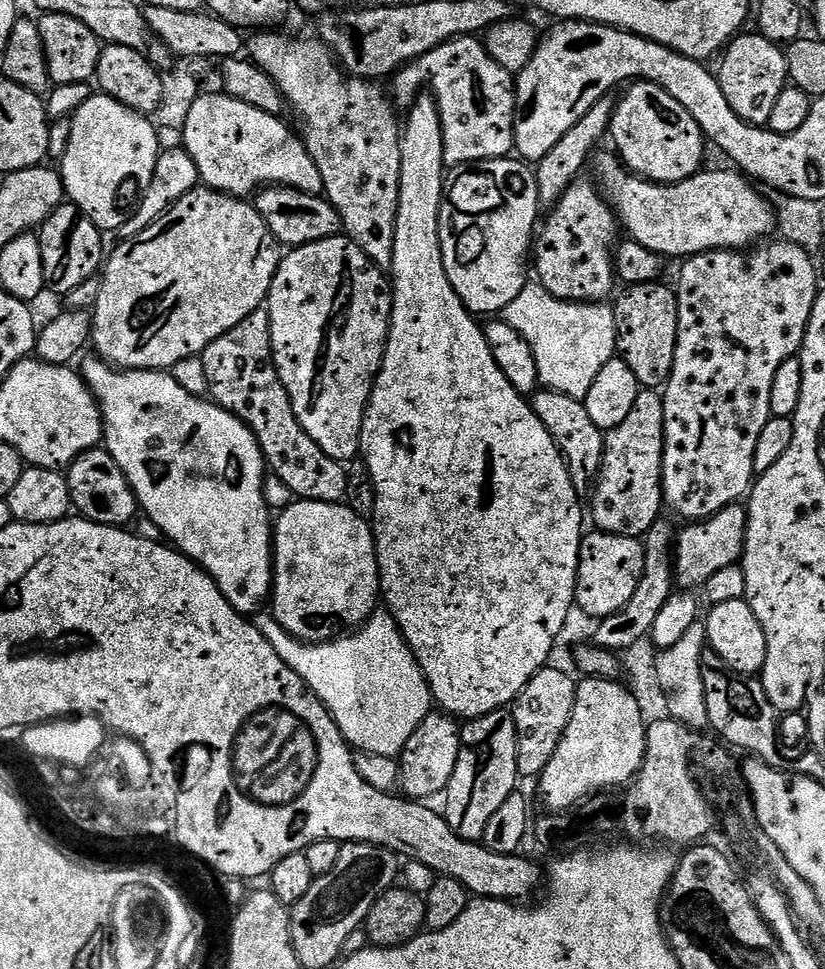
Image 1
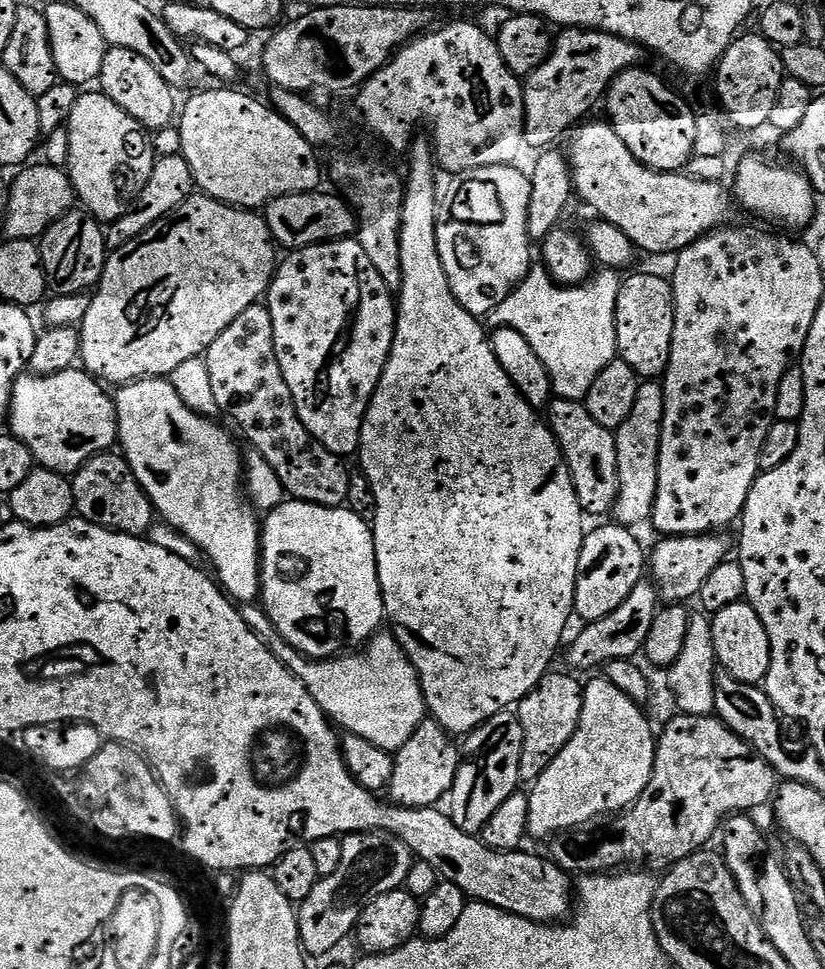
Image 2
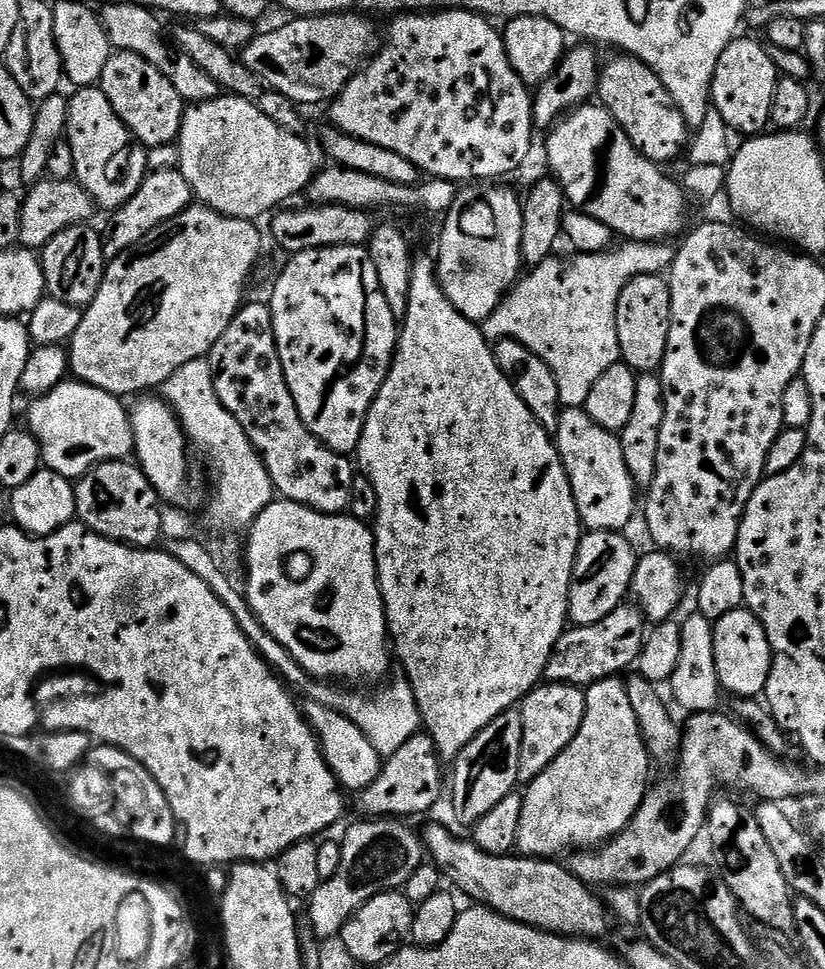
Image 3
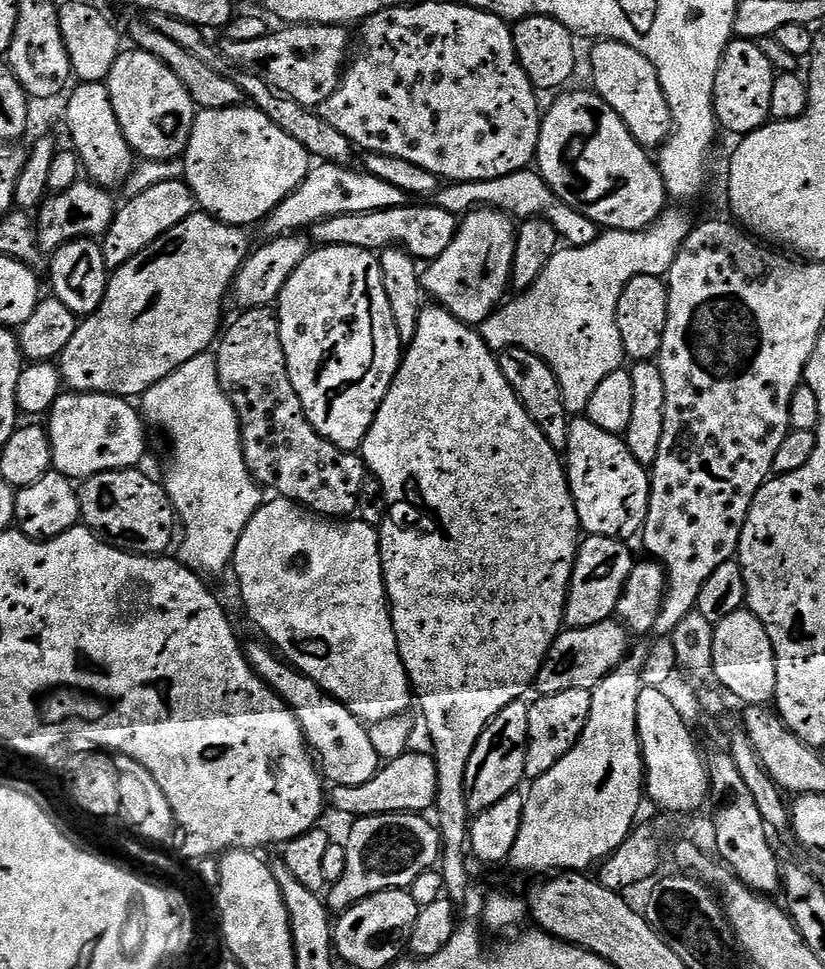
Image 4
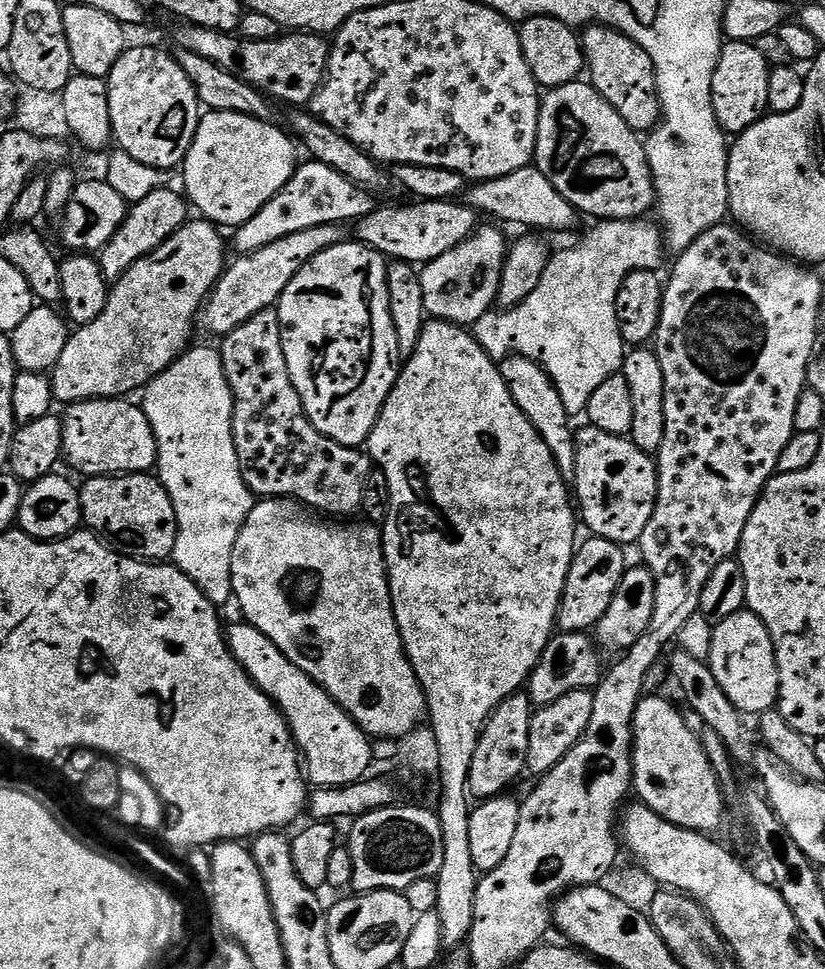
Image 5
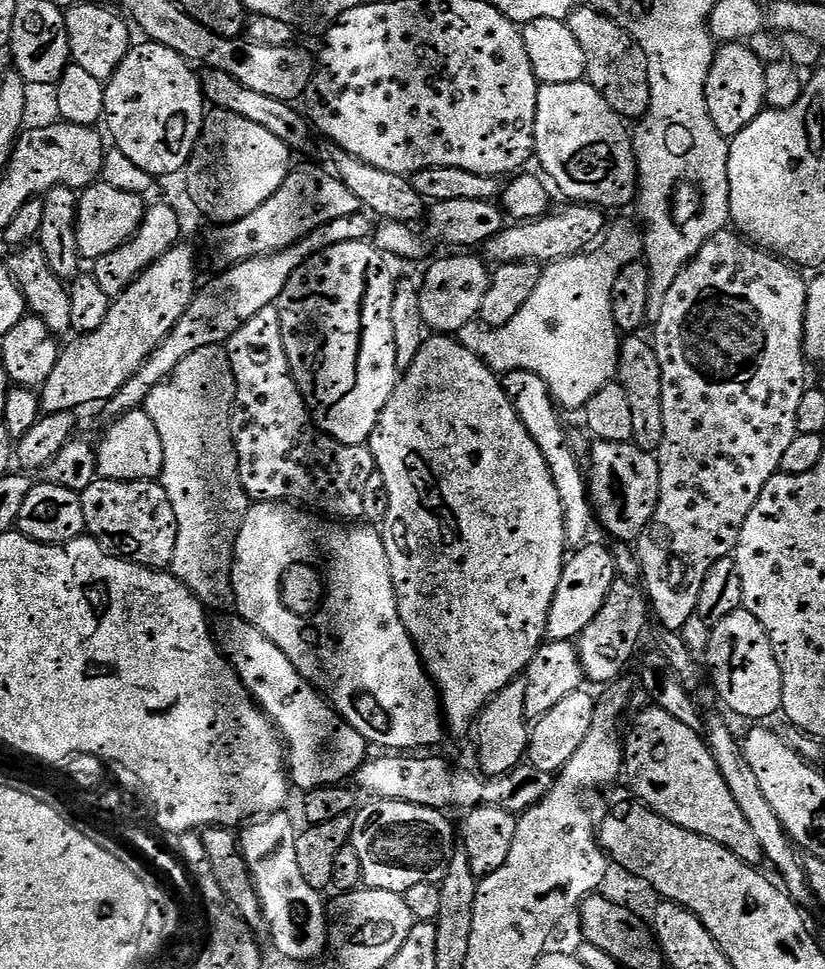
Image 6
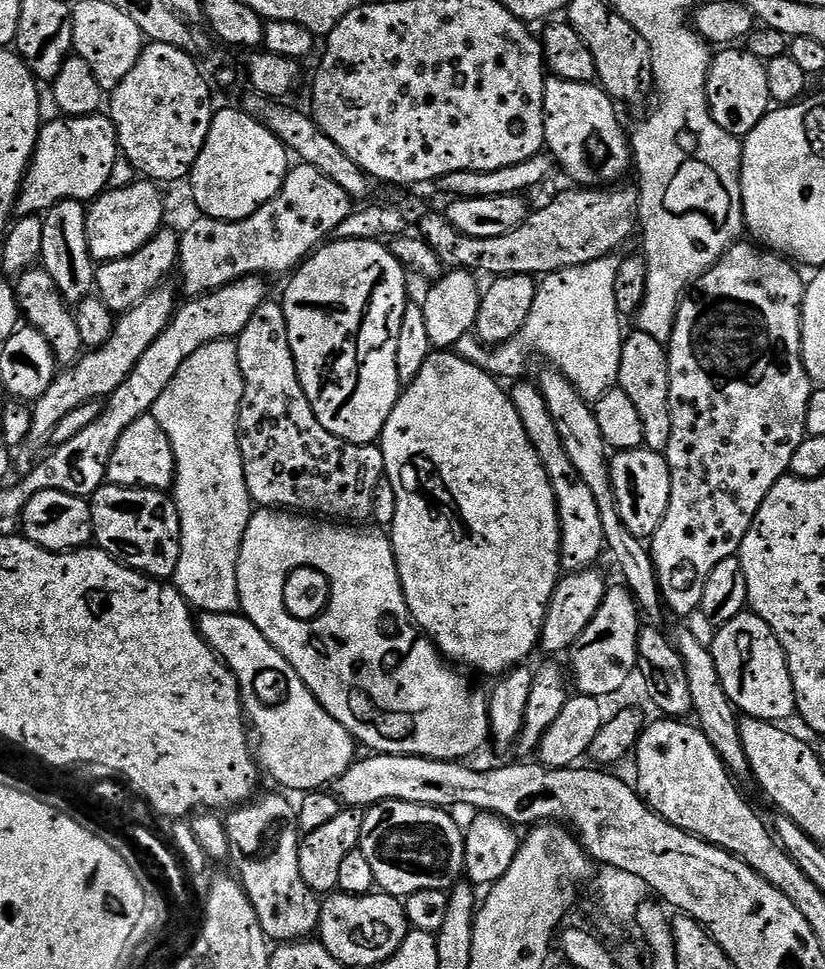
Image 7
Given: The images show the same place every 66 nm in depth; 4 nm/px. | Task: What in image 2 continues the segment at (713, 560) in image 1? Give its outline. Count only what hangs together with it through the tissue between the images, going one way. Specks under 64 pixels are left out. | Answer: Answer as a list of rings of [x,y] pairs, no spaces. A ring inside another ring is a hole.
[[[705,534],[702,536],[665,536],[657,539],[656,549],[650,552],[650,579],[656,585],[665,605],[684,604],[699,597],[706,578],[723,560],[729,559],[734,540],[728,534]]]

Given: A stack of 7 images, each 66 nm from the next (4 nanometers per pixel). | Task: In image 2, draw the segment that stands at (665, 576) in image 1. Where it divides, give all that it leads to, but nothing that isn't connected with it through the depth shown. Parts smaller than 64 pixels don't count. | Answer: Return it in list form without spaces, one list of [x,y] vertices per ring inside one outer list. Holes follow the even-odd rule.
[[[648,578],[640,580],[638,586],[634,586],[630,598],[626,598],[626,602],[618,606],[618,610],[614,610],[606,618],[583,625],[584,629],[573,638],[572,645],[568,648],[567,667],[600,670],[611,660],[631,660],[639,657],[644,651],[650,626],[654,626],[654,618],[661,607],[662,601],[656,585]]]

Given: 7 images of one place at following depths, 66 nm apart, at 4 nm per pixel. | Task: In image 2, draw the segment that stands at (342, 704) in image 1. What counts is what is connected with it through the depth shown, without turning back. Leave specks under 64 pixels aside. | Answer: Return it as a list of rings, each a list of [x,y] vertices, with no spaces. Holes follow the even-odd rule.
[[[245,604],[240,613],[246,626],[310,690],[314,702],[318,702],[329,721],[341,729],[344,727],[345,733],[366,738],[366,742],[395,754],[426,719],[420,675],[391,631],[377,631],[362,650],[353,651],[356,652],[353,656],[340,654],[330,660],[310,660],[285,642],[263,607]]]

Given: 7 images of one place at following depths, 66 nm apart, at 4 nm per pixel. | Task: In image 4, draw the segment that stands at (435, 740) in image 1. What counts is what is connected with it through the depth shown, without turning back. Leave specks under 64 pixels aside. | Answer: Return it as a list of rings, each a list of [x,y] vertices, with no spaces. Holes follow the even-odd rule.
[[[409,750],[398,758],[387,761],[370,782],[362,786],[342,787],[335,785],[328,794],[329,805],[351,819],[377,816],[388,813],[417,814],[429,811],[437,796],[437,766],[435,759],[429,754]]]

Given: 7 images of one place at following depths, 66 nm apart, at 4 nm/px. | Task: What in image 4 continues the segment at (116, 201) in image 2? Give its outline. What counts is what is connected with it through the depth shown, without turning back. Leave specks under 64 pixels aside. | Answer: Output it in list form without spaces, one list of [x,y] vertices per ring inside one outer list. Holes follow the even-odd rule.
[[[77,83],[75,87],[71,89],[70,95],[66,100],[66,124],[67,120],[68,132],[72,135],[72,142],[70,142],[71,147],[75,149],[77,156],[79,156],[79,160],[83,171],[86,173],[87,179],[101,188],[116,190],[116,187],[118,187],[119,184],[132,172],[134,153],[122,134],[122,126],[118,126],[118,118],[114,114],[114,106],[110,102],[107,83]]]

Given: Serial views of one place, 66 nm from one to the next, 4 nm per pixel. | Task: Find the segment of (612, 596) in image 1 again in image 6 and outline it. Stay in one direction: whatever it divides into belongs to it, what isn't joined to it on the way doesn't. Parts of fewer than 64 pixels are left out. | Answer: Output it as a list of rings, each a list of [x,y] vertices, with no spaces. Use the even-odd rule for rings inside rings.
[[[585,543],[583,547],[573,551],[567,557],[564,573],[558,582],[558,590],[554,594],[554,602],[550,606],[547,635],[549,641],[575,641],[580,637],[586,630],[586,626],[590,626],[590,622],[594,622],[598,610],[602,610],[612,589],[612,584],[618,578],[613,549],[608,546],[603,548],[600,544],[592,543]]]

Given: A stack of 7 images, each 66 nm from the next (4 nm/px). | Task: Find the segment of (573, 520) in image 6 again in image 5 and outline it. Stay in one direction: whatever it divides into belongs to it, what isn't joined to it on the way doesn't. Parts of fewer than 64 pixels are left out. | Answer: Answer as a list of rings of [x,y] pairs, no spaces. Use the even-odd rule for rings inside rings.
[[[508,356],[507,359],[499,361],[498,367],[502,378],[508,384],[514,402],[520,407],[522,414],[526,414],[526,418],[536,427],[546,446],[550,446],[552,457],[556,459],[561,475],[573,475],[576,471],[574,424],[546,370],[541,364],[536,364],[525,356]]]

